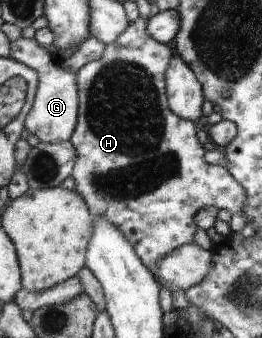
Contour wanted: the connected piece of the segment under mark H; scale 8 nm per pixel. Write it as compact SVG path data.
M138 18L132 22L114 42L106 44L101 58L86 64L76 74L76 82L78 82L78 117L74 134L70 138L70 143L76 148L76 164L73 168L72 178L76 182L76 192L82 196L84 203L87 205L90 214L106 218L110 224L114 224L130 242L130 246L134 248L138 258L142 260L142 264L150 270L152 275L156 274L156 262L162 260L166 254L170 254L172 250L180 248L180 246L194 243L194 234L196 234L197 226L194 218L197 213L206 206L214 206L219 210L234 210L234 218L232 220L233 231L240 232L246 223L246 218L242 214L244 204L246 204L246 190L228 173L224 166L213 166L207 164L204 160L205 150L200 144L197 137L198 128L192 122L179 118L170 110L165 88L165 73L168 69L168 62L174 55L172 47L160 42L154 41L152 36L146 34L146 22L144 18Z

